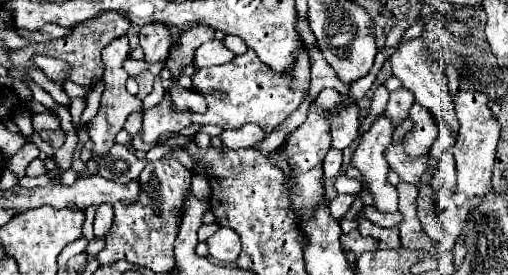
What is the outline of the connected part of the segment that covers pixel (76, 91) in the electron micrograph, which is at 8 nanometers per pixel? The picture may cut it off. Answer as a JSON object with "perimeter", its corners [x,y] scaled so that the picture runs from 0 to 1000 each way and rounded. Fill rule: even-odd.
{"perimeter":[[[134,295],[124,309],[124,327],[140,360],[148,353],[167,353],[181,331],[175,316],[163,316],[140,295]]]}

